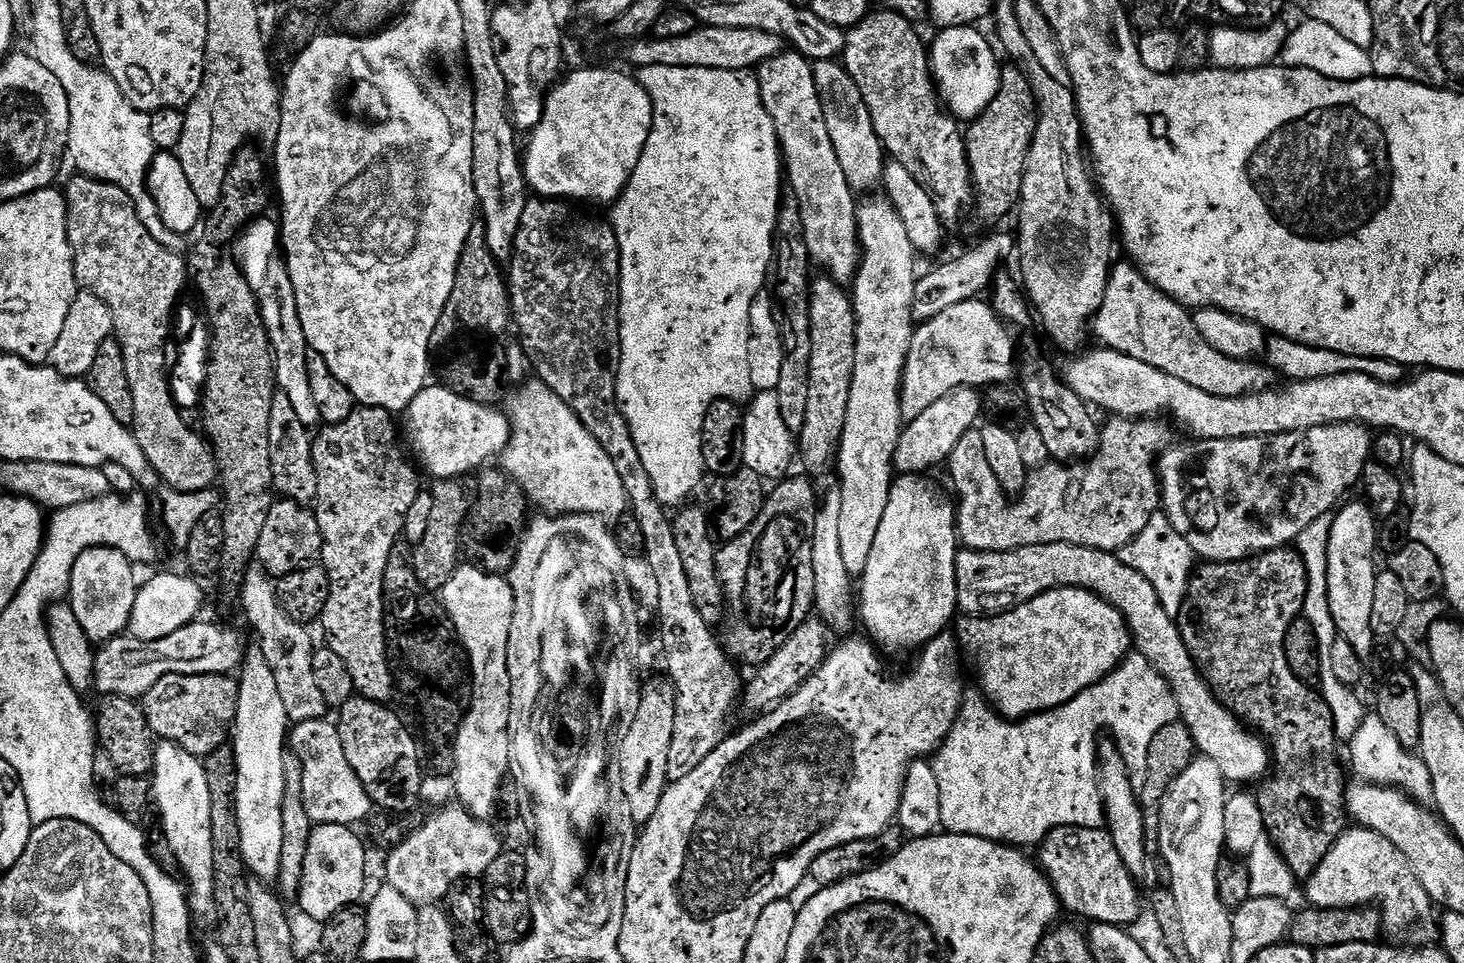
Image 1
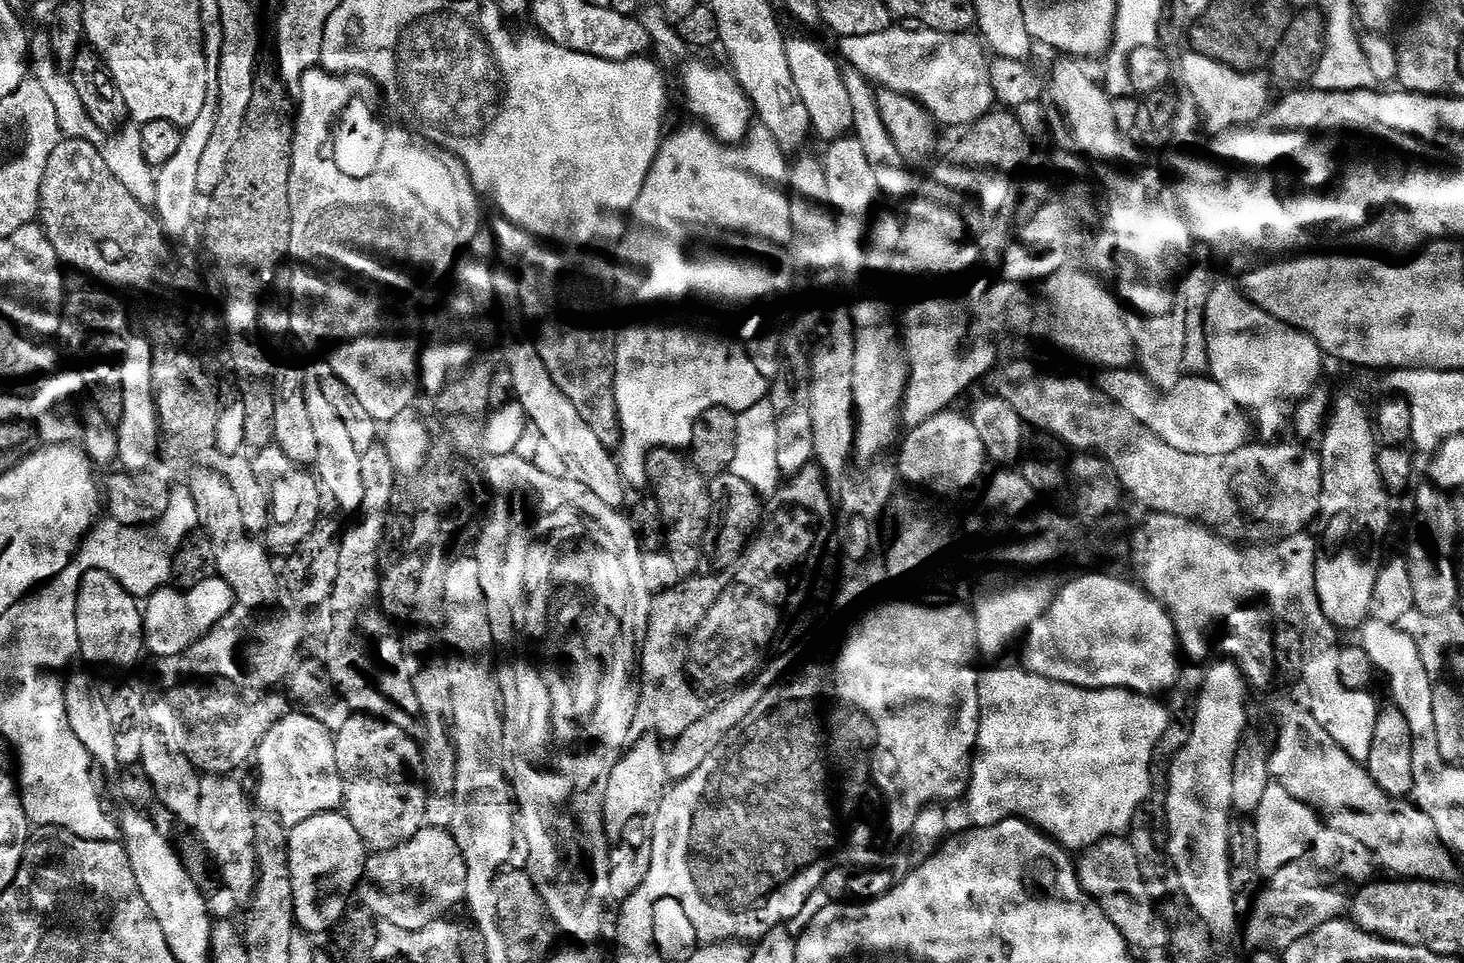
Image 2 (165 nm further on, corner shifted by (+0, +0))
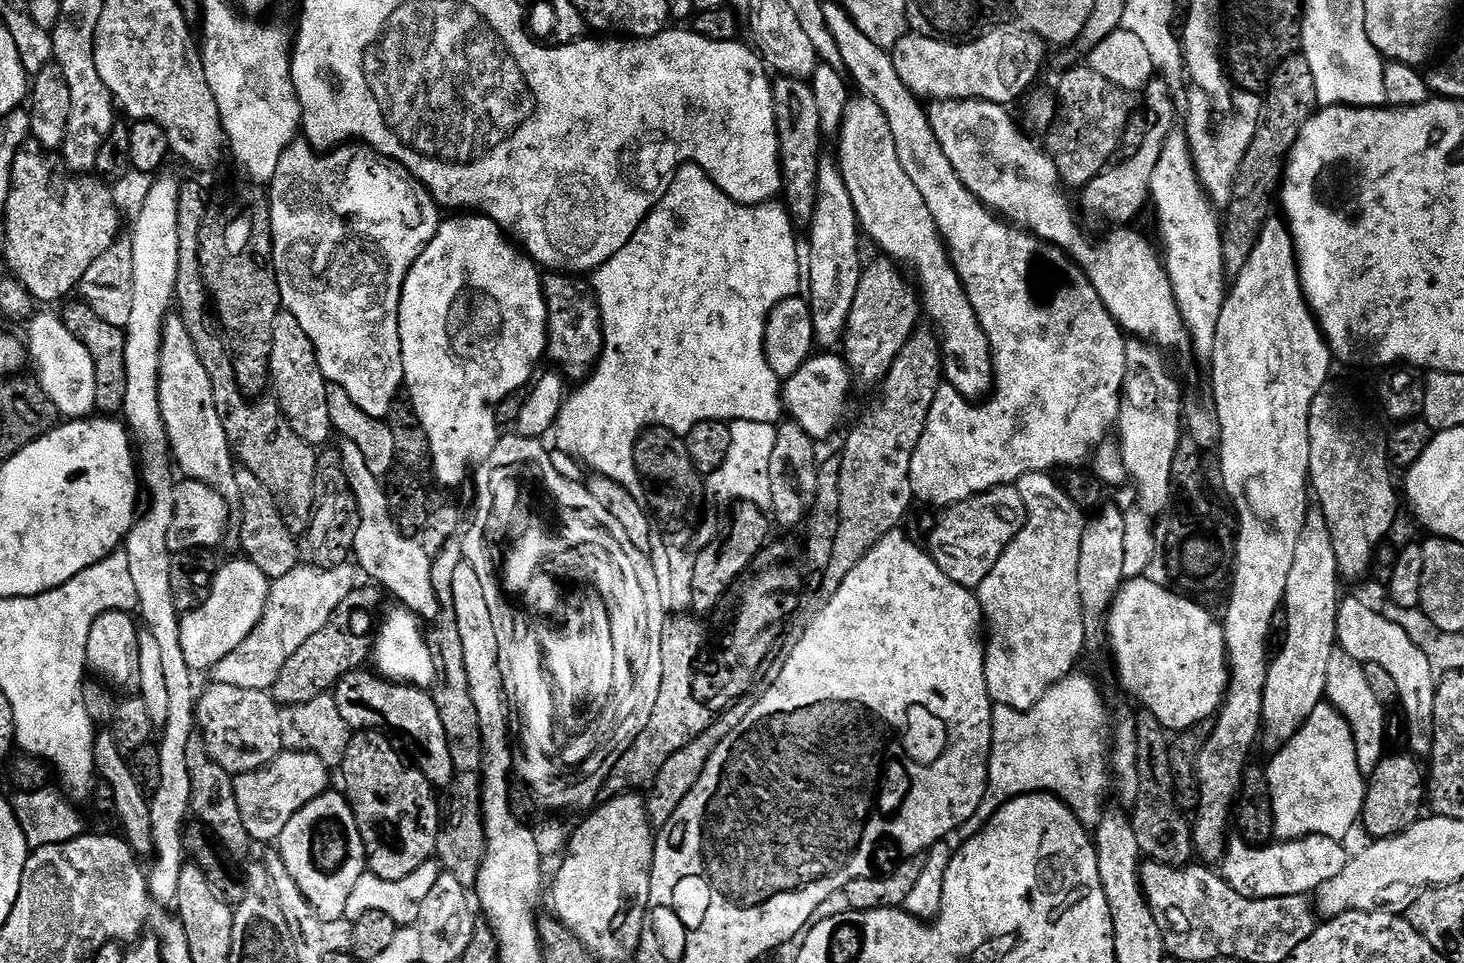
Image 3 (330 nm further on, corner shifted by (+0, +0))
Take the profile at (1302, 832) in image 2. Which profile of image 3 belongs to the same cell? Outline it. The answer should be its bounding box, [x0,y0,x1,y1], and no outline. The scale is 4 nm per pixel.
[1266,702,1366,841]

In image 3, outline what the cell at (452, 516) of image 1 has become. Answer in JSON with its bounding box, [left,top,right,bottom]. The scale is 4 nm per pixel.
[270,601,374,707]

